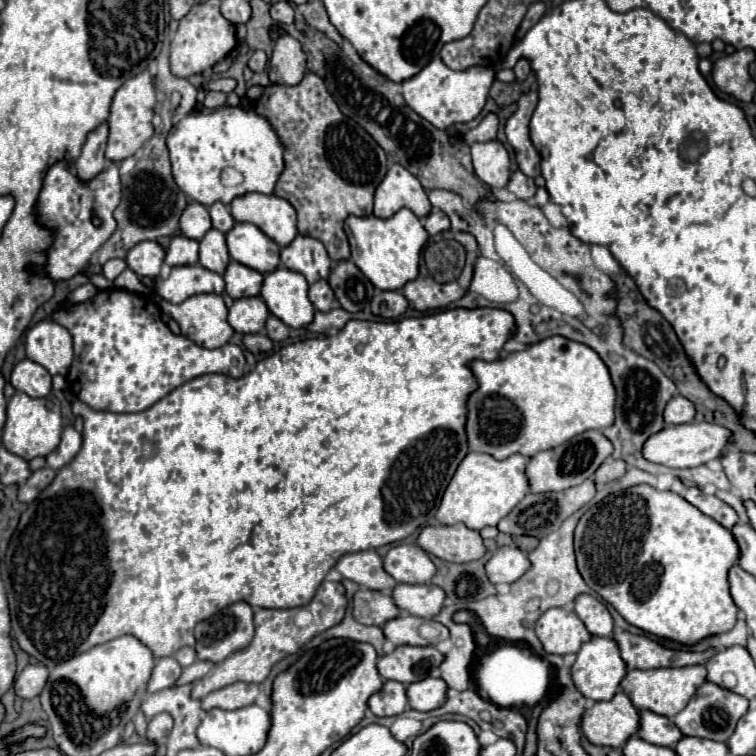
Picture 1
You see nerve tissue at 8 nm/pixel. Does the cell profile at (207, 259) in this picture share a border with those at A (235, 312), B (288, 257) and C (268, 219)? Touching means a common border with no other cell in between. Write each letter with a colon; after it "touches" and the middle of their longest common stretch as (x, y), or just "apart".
A: apart
B: apart
C: apart

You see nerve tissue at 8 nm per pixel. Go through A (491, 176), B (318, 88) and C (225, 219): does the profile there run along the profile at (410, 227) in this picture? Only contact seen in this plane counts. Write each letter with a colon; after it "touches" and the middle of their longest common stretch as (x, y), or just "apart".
A: apart
B: touches (345, 232)
C: apart

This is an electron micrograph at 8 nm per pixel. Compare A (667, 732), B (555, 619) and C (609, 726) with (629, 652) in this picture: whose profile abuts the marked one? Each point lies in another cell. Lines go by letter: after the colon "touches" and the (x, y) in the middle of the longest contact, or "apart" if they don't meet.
A: apart
B: apart
C: apart

